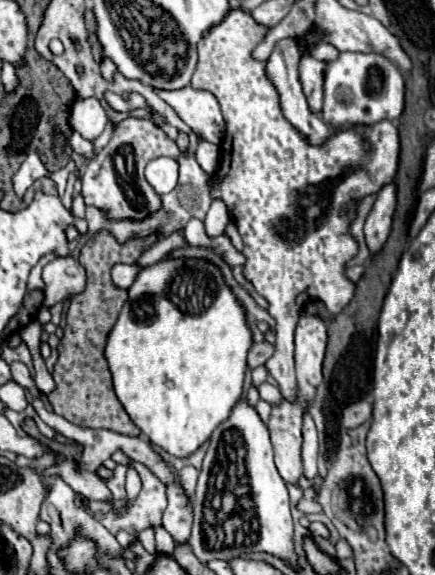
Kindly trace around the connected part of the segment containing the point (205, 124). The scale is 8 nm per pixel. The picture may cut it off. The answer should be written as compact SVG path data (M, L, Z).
M184 87L178 91L156 91L178 117L202 139L220 145L224 137L224 119L218 99L210 91Z

